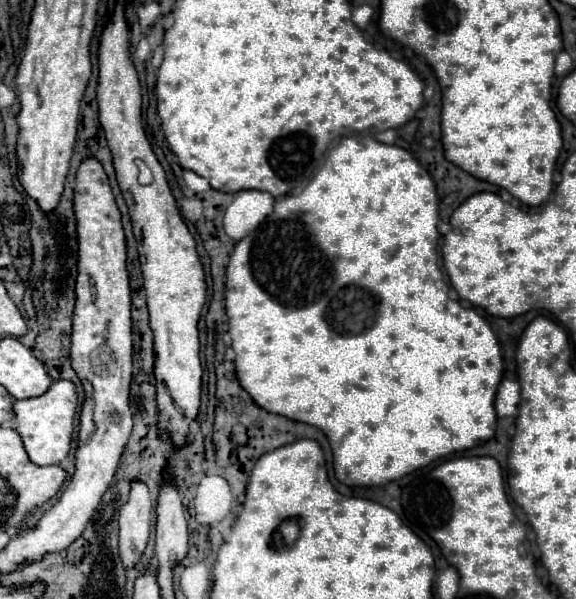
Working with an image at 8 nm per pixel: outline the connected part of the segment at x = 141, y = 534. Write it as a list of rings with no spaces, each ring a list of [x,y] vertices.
[[[133,481],[127,503],[119,509],[119,551],[125,567],[139,563],[147,541],[151,523],[151,497],[143,481]]]

